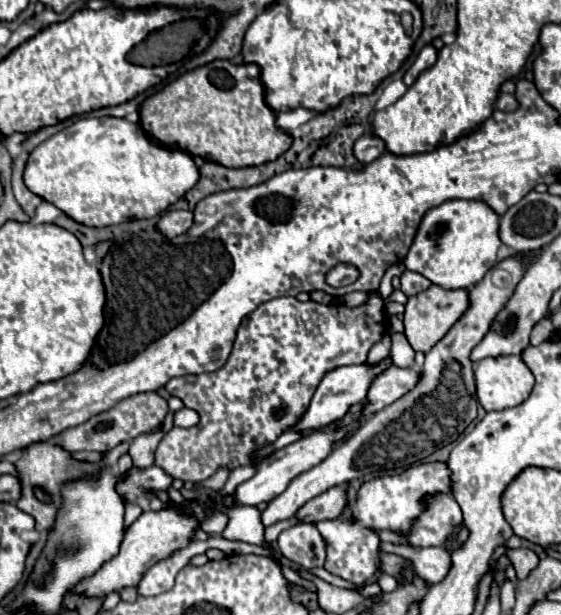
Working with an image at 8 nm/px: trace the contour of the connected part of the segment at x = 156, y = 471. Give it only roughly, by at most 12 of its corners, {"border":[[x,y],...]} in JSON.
{"border":[[160,466],[132,468],[116,490],[128,502],[168,490],[172,476]]}

